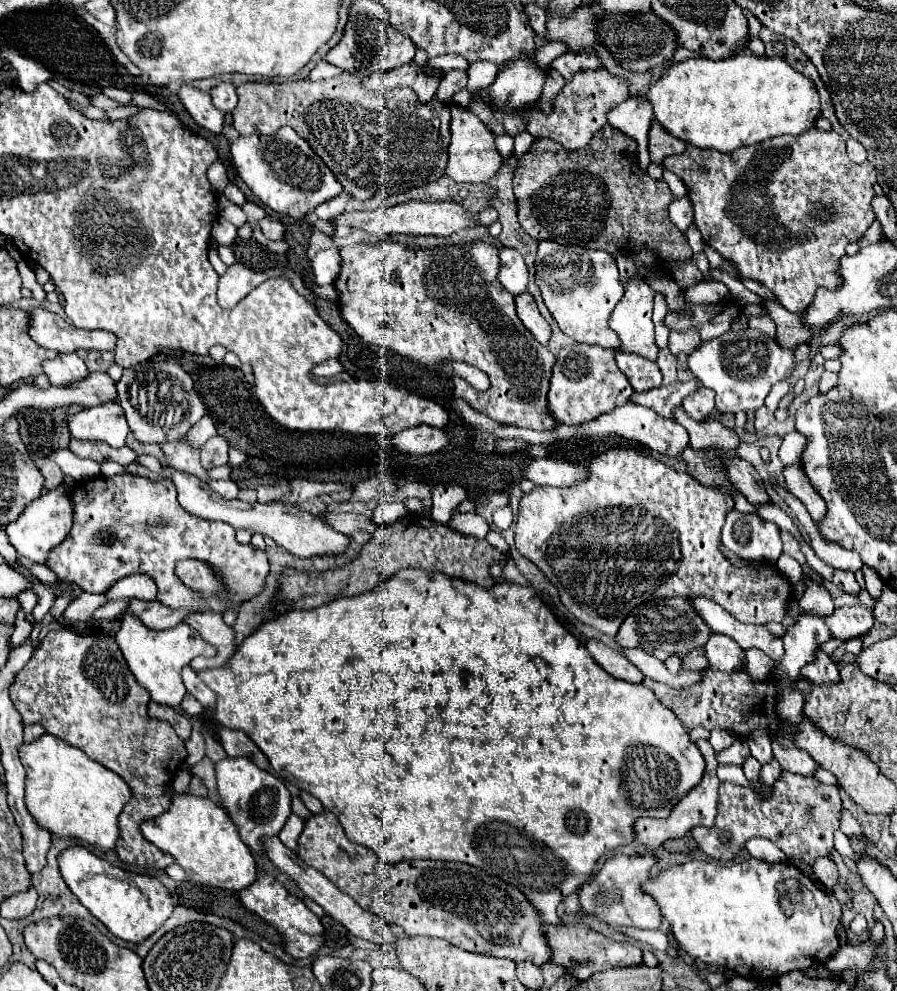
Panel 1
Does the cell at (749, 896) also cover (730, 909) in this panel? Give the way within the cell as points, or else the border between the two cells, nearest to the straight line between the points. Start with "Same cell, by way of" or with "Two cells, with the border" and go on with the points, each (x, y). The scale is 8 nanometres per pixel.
Same cell, by way of (741, 907)

